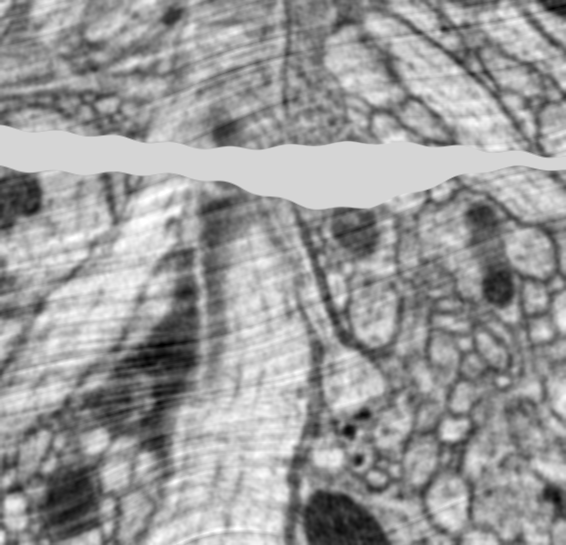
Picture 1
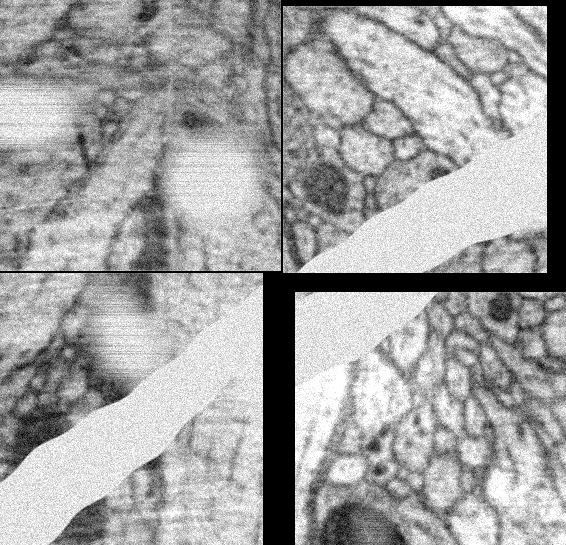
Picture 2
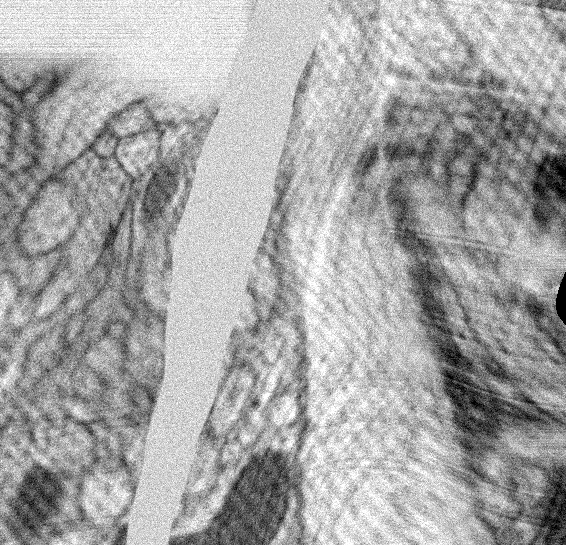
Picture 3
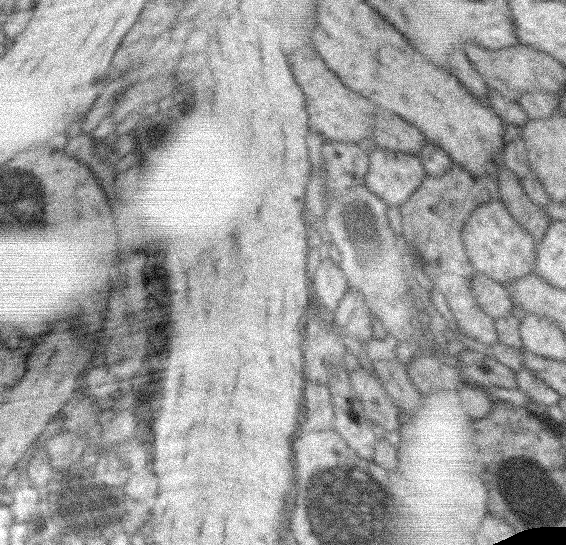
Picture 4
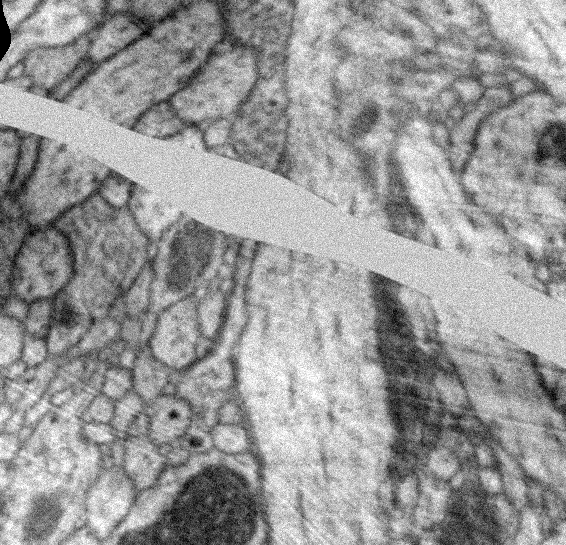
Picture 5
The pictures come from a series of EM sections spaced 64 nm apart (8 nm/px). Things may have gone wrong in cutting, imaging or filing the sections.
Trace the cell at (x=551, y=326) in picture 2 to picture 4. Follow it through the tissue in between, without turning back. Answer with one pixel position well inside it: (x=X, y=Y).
(x=541, y=337)

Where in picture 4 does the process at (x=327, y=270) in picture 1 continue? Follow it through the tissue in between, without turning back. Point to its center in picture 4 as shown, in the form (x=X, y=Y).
(x=331, y=287)

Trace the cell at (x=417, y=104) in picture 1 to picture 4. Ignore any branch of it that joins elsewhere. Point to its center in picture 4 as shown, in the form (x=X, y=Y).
(x=391, y=134)

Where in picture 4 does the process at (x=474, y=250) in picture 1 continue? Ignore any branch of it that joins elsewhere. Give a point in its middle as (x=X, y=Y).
(x=432, y=221)

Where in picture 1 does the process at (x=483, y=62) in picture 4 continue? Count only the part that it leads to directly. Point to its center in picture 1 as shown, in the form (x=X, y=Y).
(x=498, y=66)

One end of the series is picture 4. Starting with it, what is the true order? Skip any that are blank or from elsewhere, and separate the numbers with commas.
4, 3, 5, 2, 1

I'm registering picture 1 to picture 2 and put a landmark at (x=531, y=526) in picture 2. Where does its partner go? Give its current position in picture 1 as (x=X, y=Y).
(x=503, y=495)

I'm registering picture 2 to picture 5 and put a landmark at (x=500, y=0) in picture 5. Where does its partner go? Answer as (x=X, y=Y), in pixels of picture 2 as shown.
(x=55, y=4)

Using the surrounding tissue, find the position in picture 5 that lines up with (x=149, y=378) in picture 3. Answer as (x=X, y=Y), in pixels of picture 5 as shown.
(x=149, y=408)

